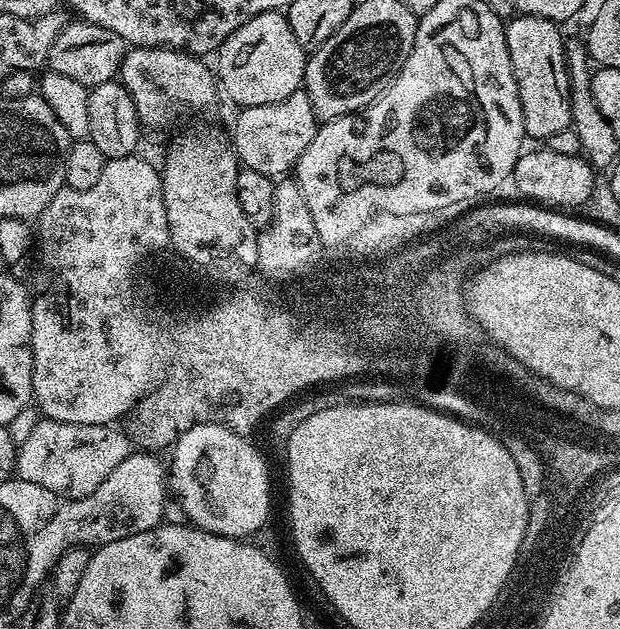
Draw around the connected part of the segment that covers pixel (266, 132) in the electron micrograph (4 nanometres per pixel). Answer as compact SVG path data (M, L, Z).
M305 89L292 92L288 100L280 100L276 104L244 106L237 113L232 145L239 163L252 168L252 172L264 172L264 176L272 179L289 175L297 167L304 148L312 144L312 136L320 125Z

